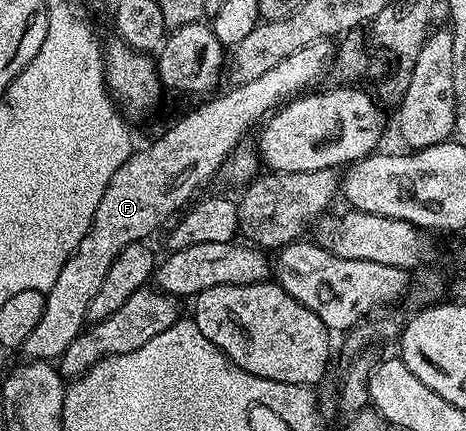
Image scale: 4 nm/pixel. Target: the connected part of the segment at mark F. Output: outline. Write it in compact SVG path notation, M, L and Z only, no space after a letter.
M330 39L318 40L309 46L301 46L301 50L293 50L289 58L281 58L277 66L265 70L265 74L258 78L240 83L235 86L239 88L231 88L220 96L207 98L212 100L185 113L148 148L132 151L117 174L109 178L109 186L105 186L105 194L101 194L101 202L97 202L97 214L85 238L72 248L71 255L62 261L57 278L50 281L45 292L45 314L41 322L37 322L33 334L25 338L21 349L27 360L58 361L69 342L73 342L88 323L87 307L93 302L97 290L101 290L101 282L105 282L113 258L117 258L125 246L146 241L146 236L153 235L167 219L170 221L188 205L196 195L194 192L227 162L250 124L259 119L262 121L279 105L310 89L307 88L310 84L317 83L332 63L331 44Z

